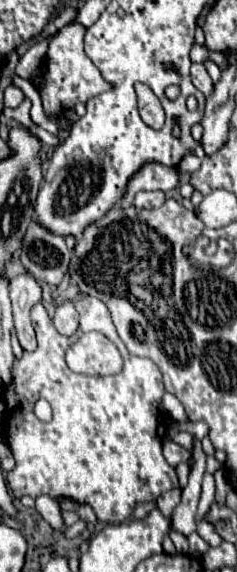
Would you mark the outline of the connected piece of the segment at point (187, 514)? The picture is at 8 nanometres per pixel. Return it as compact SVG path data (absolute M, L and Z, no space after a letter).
M195 441L193 459L195 459L195 463L189 473L189 483L183 489L181 503L175 507L175 511L171 515L171 531L183 533L183 535L191 535L197 529L195 513L197 513L197 503L199 503L199 495L201 495L201 479L205 473L205 453L203 453L199 441Z

